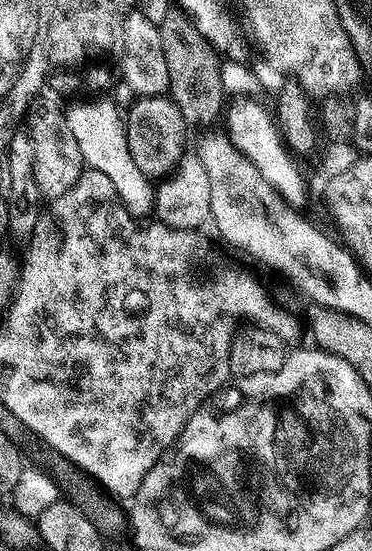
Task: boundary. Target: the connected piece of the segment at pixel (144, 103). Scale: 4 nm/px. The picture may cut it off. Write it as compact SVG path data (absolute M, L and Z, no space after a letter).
M143 95L132 100L133 108L124 116L125 132L127 133L127 149L131 149L131 158L139 170L151 181L160 181L177 170L177 163L186 154L185 134L187 128L183 121L183 113L173 104L172 99L165 95Z

